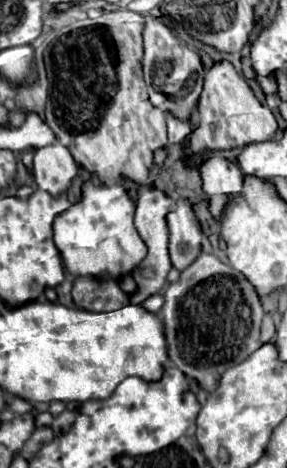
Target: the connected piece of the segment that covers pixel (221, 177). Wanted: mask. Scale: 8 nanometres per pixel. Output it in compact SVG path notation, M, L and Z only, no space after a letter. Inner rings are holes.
M213 156L209 160L205 160L203 164L203 190L209 196L215 194L241 194L245 184L245 174L239 170L237 164L221 158L221 156Z

